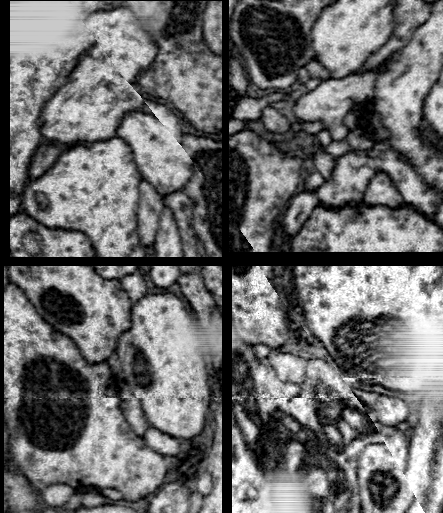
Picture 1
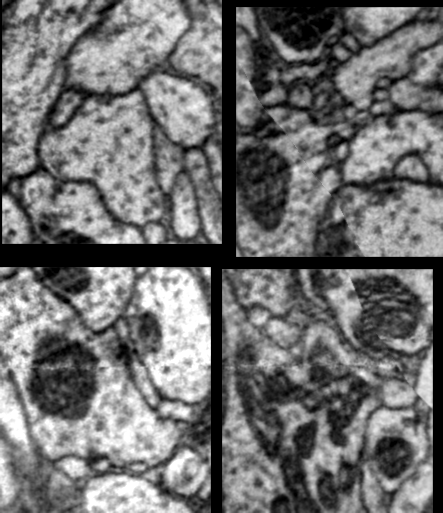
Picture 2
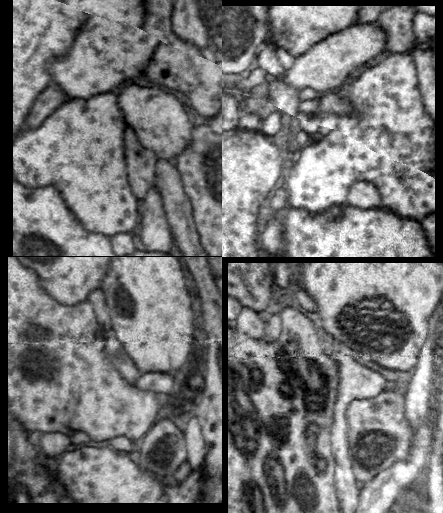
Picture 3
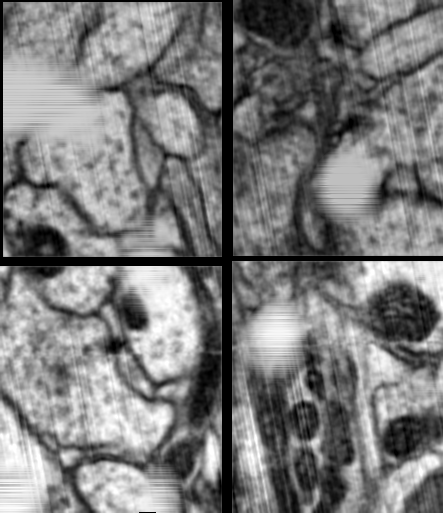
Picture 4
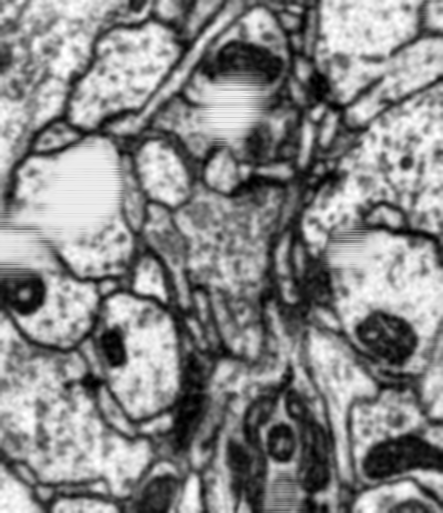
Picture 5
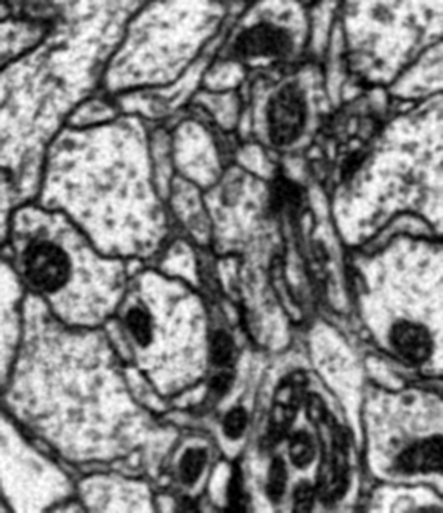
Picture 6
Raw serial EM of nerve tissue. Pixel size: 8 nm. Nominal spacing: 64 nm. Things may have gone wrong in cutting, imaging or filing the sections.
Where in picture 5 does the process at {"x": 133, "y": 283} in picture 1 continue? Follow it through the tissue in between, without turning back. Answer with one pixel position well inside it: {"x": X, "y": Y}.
{"x": 106, "y": 287}

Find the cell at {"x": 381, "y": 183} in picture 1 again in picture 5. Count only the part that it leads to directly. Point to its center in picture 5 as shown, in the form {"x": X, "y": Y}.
{"x": 384, "y": 216}

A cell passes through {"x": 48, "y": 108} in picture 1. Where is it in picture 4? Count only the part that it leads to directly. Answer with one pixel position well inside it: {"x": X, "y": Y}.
{"x": 138, "y": 22}

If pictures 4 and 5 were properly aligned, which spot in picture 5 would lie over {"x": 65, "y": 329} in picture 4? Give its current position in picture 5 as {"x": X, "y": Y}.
{"x": 46, "y": 365}

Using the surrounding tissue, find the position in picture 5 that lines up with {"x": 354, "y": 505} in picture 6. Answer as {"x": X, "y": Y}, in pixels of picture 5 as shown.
{"x": 334, "y": 502}

